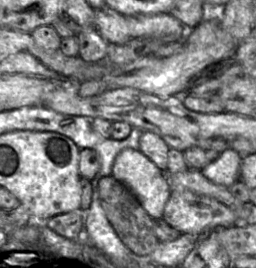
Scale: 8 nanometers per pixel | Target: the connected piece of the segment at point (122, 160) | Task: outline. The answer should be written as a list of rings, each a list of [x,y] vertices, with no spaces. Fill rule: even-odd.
[[[123,149],[114,160],[111,175],[135,195],[142,207],[154,220],[162,218],[165,205],[171,194],[171,185],[167,173],[160,170],[139,149]]]

